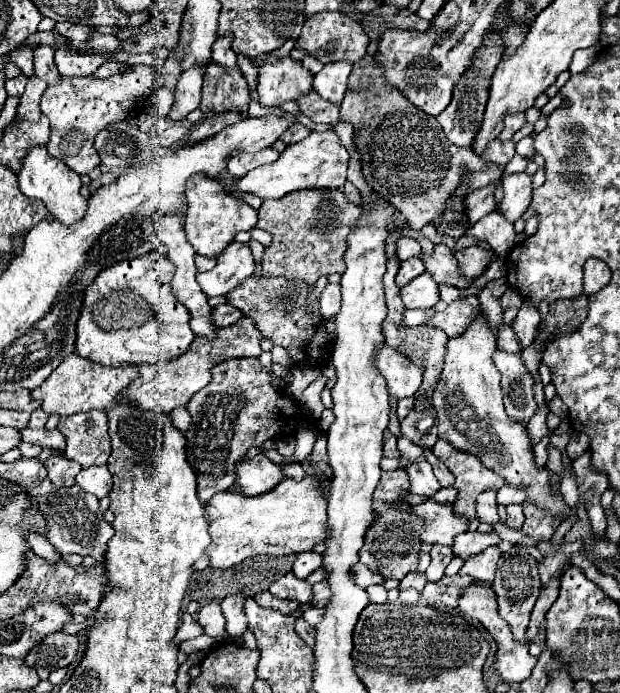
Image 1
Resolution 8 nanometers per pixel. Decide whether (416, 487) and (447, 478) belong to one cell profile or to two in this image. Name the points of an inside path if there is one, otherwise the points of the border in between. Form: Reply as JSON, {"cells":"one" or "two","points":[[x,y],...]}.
{"cells":"two","points":[[426,460],[431,464],[433,473],[435,474],[435,477],[439,480],[439,483],[441,484],[442,488]]}

